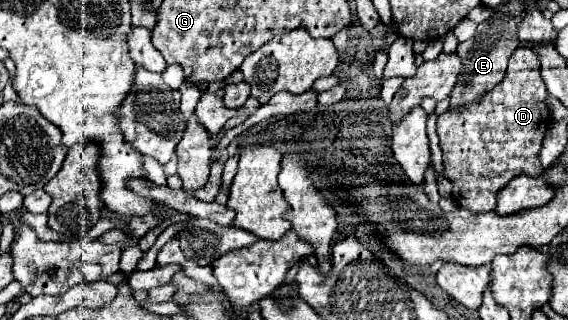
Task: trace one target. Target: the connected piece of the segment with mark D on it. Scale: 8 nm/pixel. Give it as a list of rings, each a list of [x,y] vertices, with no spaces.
[[[518,47],[509,59],[507,76],[503,78],[501,84],[485,92],[477,102],[467,102],[457,110],[449,108],[445,114],[437,118],[439,146],[443,150],[443,174],[453,184],[453,198],[461,208],[467,208],[471,212],[493,210],[497,190],[503,188],[509,180],[521,174],[531,178],[539,178],[543,174],[539,150],[545,132],[551,126],[545,98],[547,98],[547,88],[541,80],[539,56],[532,48]]]

